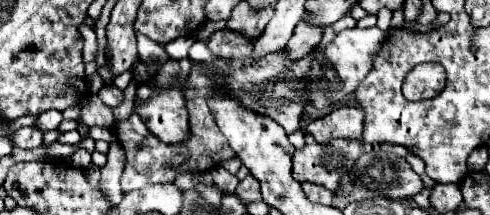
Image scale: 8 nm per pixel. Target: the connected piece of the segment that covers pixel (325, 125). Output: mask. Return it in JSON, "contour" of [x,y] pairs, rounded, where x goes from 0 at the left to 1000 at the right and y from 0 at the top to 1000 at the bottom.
{"contour":[[[696,493],[667,540],[655,540],[627,577],[627,614],[651,660],[663,670],[676,642],[716,642],[733,651],[741,605],[741,512],[724,493]]]}

